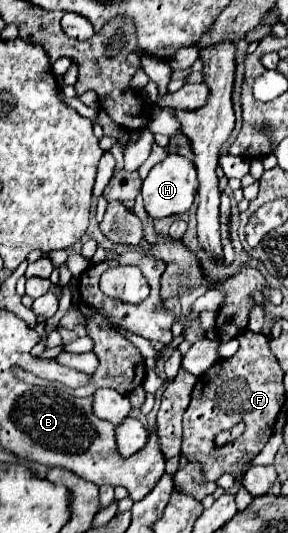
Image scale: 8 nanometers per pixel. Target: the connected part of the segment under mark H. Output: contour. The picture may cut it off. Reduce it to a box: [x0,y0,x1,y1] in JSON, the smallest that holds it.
[143,153,197,219]

